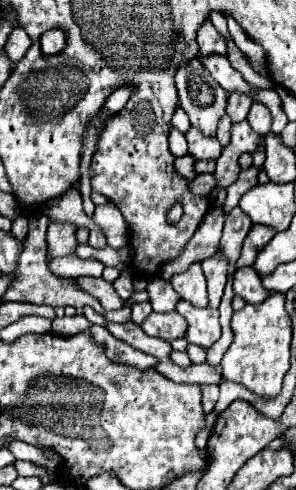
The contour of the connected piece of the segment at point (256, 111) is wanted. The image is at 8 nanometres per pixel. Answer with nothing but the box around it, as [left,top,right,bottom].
[248,103,272,135]

